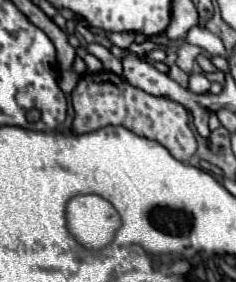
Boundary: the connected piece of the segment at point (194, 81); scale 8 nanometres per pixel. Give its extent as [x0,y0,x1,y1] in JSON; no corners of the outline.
[188,74,211,94]

